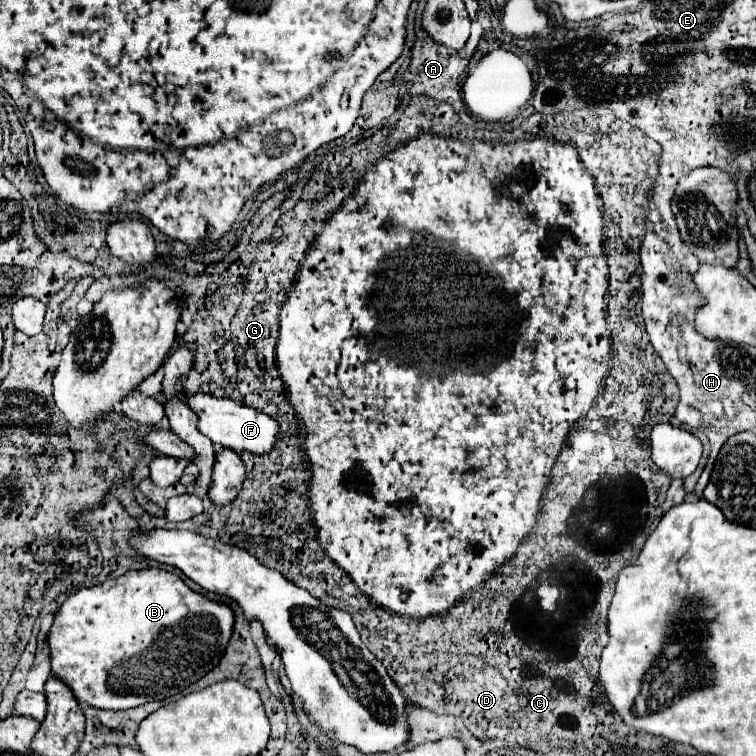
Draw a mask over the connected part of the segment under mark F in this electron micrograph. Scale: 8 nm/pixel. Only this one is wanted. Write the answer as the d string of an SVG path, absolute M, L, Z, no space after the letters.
M187 395L187 403L199 417L199 431L207 435L213 445L227 447L237 453L247 451L251 455L269 455L277 445L277 435L281 427L273 417L269 417L261 409L253 409L243 403L235 403L233 399L221 399L213 395Z

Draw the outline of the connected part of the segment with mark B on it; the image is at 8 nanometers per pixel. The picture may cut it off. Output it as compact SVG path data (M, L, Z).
M155 567L131 571L101 585L79 589L59 607L47 637L51 673L73 691L81 707L133 709L149 701L175 697L209 673L223 655L231 625L233 611L227 605L191 591L175 573Z

